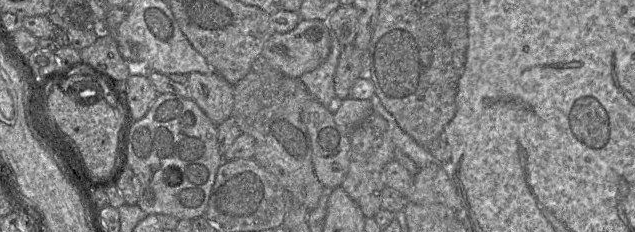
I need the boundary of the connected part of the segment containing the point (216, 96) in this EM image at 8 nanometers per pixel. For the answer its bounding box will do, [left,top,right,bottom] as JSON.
[187,73,234,125]

